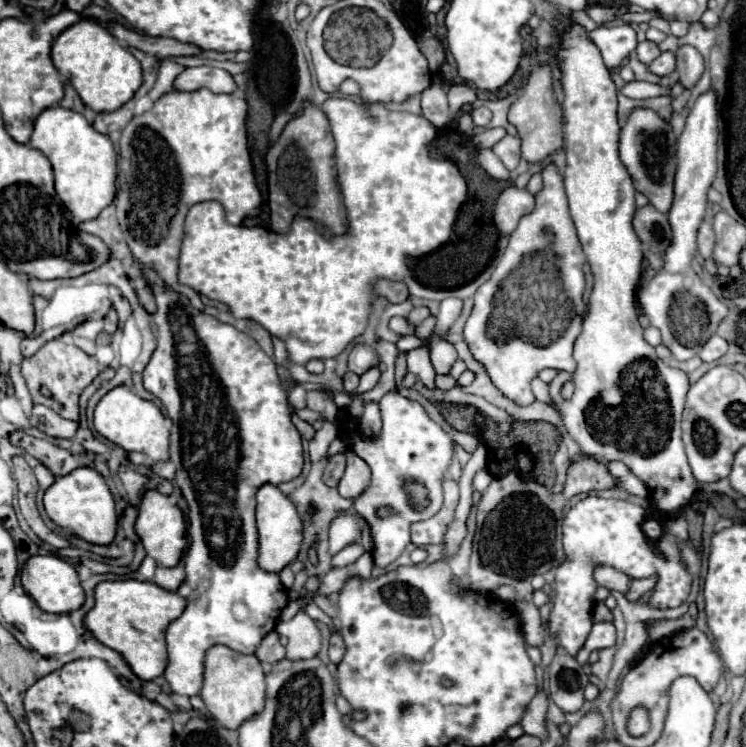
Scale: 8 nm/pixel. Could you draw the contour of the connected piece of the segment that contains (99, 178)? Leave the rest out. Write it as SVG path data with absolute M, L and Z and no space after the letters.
M62 106L46 108L34 124L30 146L40 150L54 168L56 194L72 214L72 222L94 220L116 194L116 150L106 134L94 130L86 118Z

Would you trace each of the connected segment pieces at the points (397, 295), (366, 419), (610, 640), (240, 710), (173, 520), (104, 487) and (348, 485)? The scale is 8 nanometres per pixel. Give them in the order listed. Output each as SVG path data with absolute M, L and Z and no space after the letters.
M378 280L374 284L374 290L380 296L388 298L390 302L402 302L402 300L406 300L406 294L408 294L404 282L390 282L390 280Z
M368 402L366 404L366 410L360 418L360 430L364 434L376 434L380 432L382 428L382 422L380 422L380 408L378 408L378 402Z
M596 622L588 634L588 640L582 648L582 652L576 656L576 660L584 666L588 664L588 654L592 650L602 650L602 648L610 648L616 644L616 628L612 622Z
M212 646L206 654L206 672L204 672L204 686L202 686L202 700L208 712L218 720L224 728L236 730L242 722L252 718L254 714L262 712L264 708L264 694L266 682L264 672L256 656L246 656L228 646Z
M148 490L144 494L140 508L138 508L136 534L140 536L148 556L152 556L158 566L166 566L166 568L178 566L178 562L184 554L184 548L188 544L188 540L186 540L186 520L184 520L182 510L178 506L170 504L168 496L160 494L158 490Z
M76 468L74 472L56 478L44 494L44 508L52 522L70 528L76 536L92 544L110 544L116 534L116 510L112 492L100 472L94 468Z
M352 450L346 452L346 458L348 458L348 464L346 464L346 472L338 484L338 492L340 496L344 498L358 498L370 484L370 468L368 464L358 458Z

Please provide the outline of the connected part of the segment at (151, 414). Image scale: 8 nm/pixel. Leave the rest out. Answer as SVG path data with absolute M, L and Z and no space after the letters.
M112 388L94 410L94 428L110 442L122 446L126 452L142 452L152 460L168 460L168 428L166 418L152 400L142 400L132 388Z

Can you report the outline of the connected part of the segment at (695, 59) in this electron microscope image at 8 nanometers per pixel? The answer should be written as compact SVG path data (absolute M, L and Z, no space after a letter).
M680 46L676 52L676 68L680 72L680 82L684 88L692 88L704 72L704 60L694 46Z

